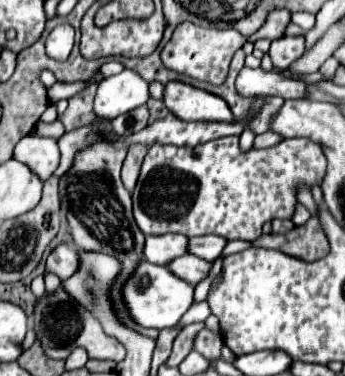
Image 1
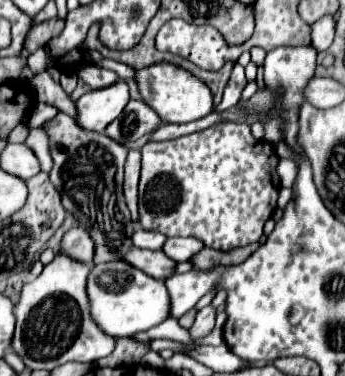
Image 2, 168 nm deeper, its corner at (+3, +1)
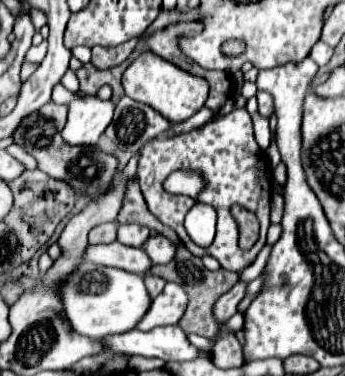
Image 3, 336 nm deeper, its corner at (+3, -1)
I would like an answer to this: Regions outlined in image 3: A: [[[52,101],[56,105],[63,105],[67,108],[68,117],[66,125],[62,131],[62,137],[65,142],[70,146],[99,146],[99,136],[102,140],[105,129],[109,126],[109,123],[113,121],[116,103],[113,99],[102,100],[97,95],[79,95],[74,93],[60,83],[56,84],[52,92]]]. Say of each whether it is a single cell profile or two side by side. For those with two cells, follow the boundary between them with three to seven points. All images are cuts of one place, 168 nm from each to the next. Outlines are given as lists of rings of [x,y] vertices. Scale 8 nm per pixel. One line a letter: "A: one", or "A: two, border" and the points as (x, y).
A: one

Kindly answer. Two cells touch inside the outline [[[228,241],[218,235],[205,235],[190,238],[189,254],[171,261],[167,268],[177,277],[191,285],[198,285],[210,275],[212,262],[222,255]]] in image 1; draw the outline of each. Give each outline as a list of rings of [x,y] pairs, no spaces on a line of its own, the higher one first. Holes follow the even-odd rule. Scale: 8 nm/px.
[[[205,235],[190,238],[189,254],[196,255],[205,261],[216,261],[222,255],[222,250],[228,241],[218,235]]]
[[[186,254],[186,256],[178,257],[177,260],[171,261],[167,268],[177,277],[190,282],[191,285],[198,285],[210,275],[212,262],[200,259],[196,255]]]

